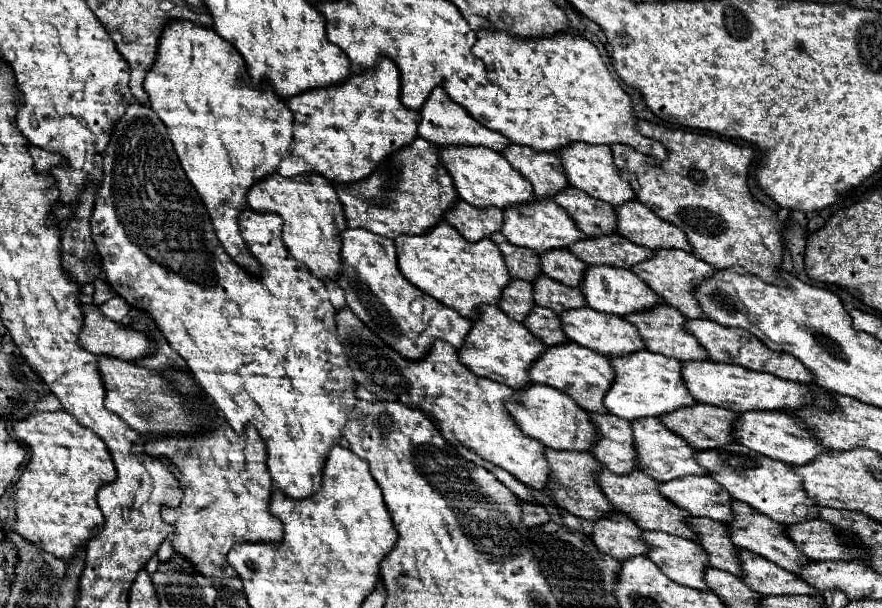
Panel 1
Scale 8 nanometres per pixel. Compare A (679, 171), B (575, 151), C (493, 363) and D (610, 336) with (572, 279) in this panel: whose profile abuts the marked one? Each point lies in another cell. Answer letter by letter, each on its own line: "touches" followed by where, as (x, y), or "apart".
A: apart
B: apart
C: apart
D: apart

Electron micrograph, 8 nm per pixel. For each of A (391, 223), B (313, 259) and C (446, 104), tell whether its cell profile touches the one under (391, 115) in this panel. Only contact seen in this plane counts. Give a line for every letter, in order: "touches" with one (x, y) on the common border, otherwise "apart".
A: touches (377, 166)
B: touches (305, 174)
C: touches (418, 123)

